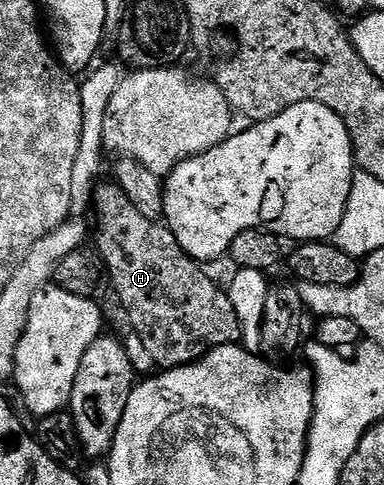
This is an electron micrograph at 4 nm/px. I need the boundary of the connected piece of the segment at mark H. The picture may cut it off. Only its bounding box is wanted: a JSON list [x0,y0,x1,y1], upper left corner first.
[92,181,241,368]

